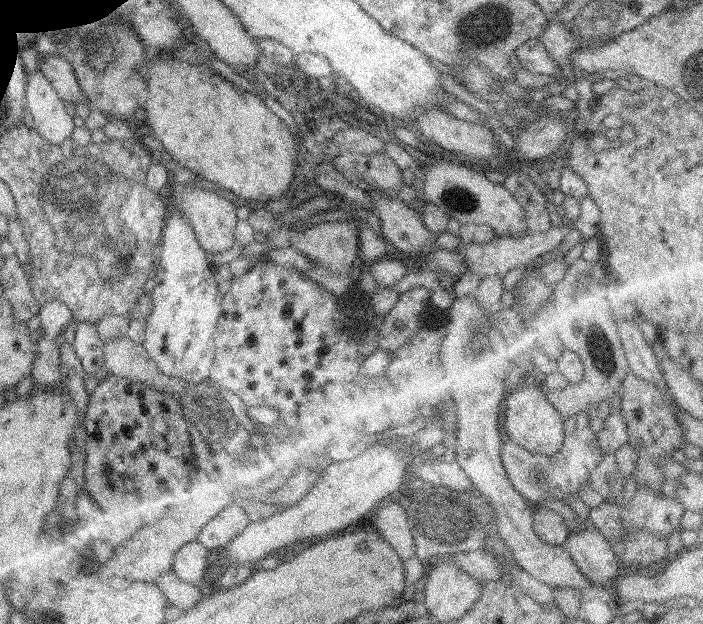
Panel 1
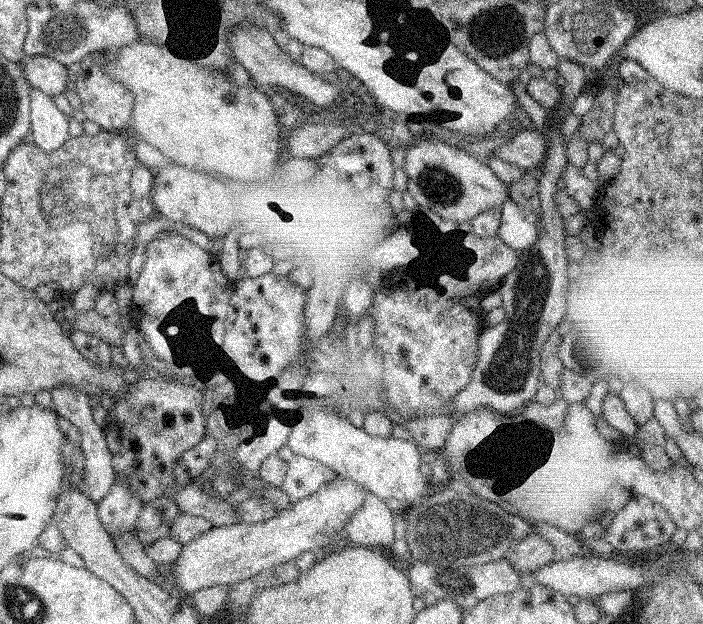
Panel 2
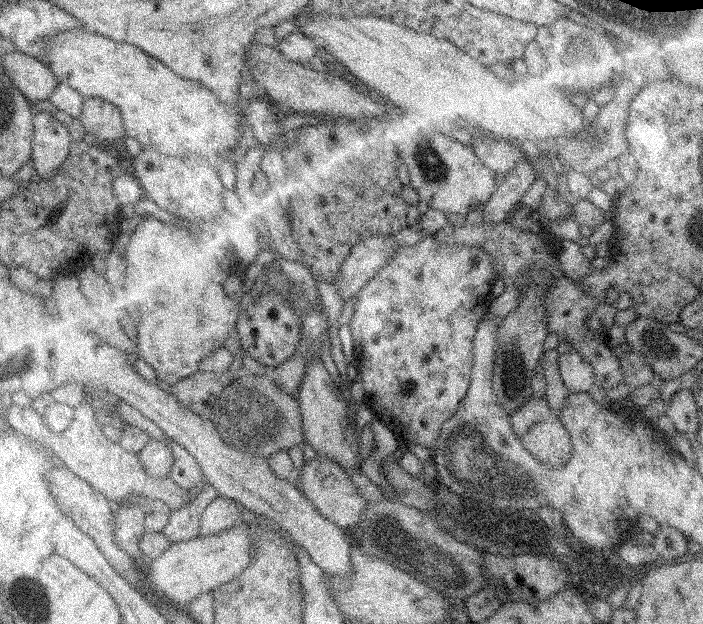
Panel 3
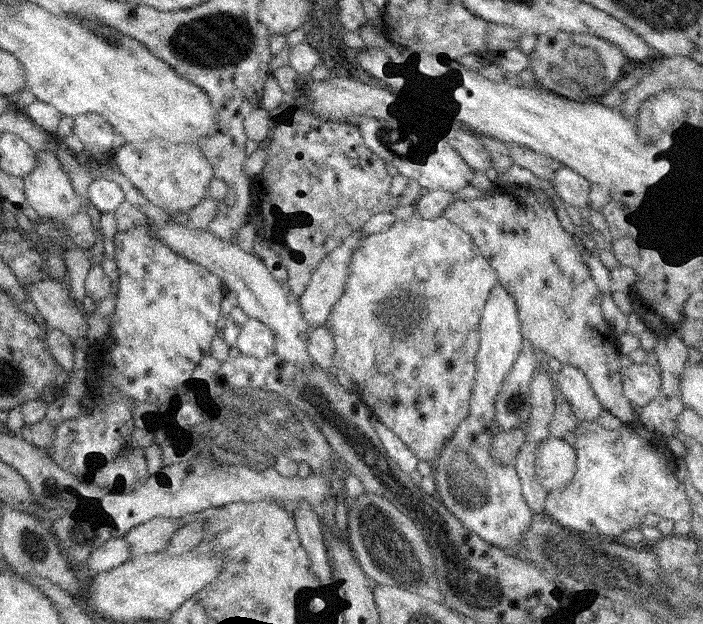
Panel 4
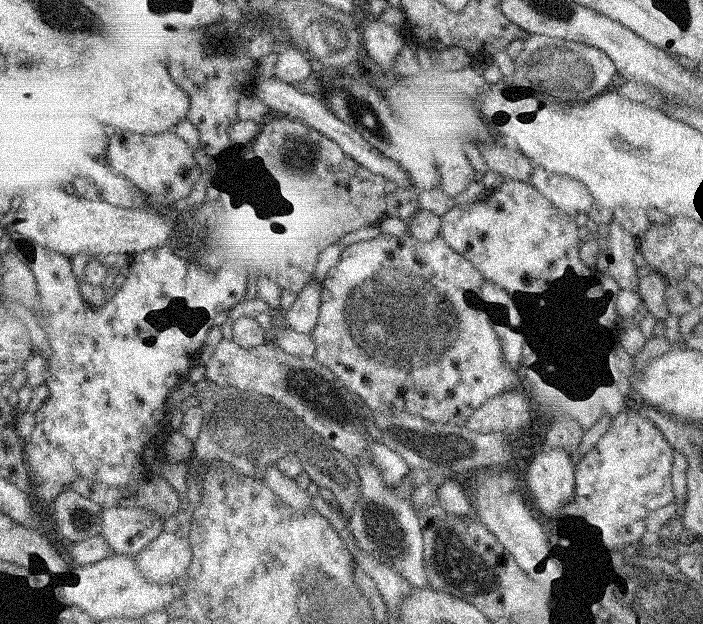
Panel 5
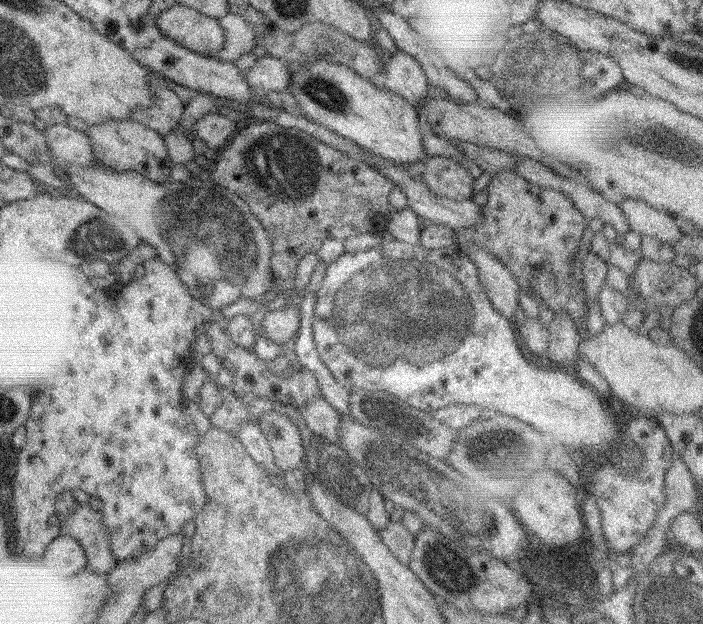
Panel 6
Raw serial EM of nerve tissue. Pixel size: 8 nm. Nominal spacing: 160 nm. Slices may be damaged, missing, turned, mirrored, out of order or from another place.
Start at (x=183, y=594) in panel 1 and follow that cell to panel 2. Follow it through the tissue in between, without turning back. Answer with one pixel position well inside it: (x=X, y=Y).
(x=130, y=551)

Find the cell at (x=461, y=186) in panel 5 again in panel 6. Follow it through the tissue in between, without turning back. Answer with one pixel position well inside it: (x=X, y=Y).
(x=445, y=177)

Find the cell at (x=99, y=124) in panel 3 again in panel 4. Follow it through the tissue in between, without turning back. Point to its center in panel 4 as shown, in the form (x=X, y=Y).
(x=97, y=134)

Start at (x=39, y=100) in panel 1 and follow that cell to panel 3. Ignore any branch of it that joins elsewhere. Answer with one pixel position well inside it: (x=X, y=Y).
(x=52, y=141)

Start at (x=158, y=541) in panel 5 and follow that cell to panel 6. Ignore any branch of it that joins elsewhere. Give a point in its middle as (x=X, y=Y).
(x=132, y=579)

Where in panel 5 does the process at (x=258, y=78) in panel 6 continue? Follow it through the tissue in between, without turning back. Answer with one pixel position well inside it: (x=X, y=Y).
(x=292, y=67)

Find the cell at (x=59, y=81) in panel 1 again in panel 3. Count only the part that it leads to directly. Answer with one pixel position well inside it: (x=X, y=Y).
(x=33, y=78)

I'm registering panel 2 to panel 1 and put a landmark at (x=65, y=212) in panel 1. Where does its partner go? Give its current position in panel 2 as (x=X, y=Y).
(x=54, y=204)

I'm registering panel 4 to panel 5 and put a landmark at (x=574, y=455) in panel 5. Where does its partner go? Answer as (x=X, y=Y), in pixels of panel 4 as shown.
(x=574, y=459)

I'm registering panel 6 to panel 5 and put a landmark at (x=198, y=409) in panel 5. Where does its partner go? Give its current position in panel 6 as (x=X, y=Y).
(x=199, y=407)

